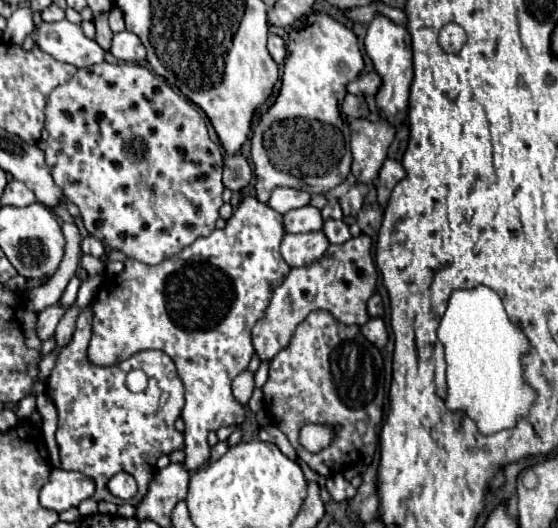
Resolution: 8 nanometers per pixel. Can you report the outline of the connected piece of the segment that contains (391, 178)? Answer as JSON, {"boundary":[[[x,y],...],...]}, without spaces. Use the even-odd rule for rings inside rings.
{"boundary":[[[394,159],[384,161],[384,165],[380,169],[380,175],[378,175],[378,203],[382,207],[388,203],[394,185],[398,181],[402,181],[404,177],[406,177],[406,171],[398,161],[394,161]]]}

